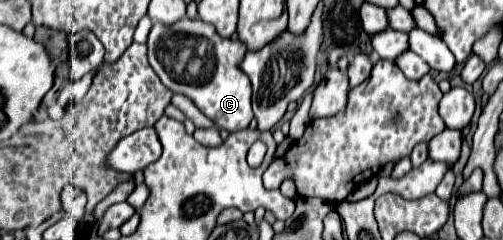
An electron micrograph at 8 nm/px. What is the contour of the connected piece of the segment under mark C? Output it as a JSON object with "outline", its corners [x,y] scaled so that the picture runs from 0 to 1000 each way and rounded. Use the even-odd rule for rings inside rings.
{"outline":[[[358,83],[334,117],[306,100],[294,150],[294,250],[322,350],[342,383],[374,400],[394,458],[437,542],[473,550],[493,533],[501,483],[493,317],[477,292],[477,250],[493,217],[477,167],[453,167],[429,142],[402,83]]]}

